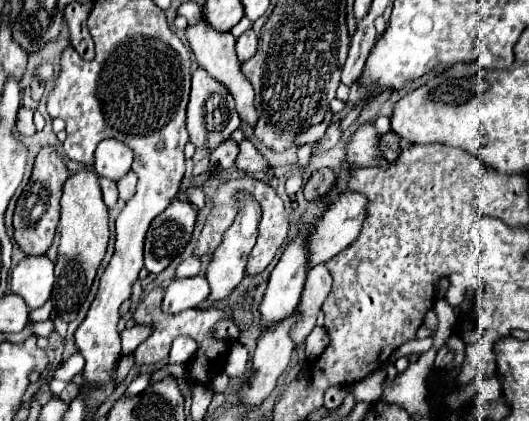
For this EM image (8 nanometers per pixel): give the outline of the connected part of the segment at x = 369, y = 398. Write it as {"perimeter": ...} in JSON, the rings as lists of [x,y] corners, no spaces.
{"perimeter":[[[382,368],[378,372],[374,372],[372,376],[364,378],[362,382],[356,382],[354,388],[352,388],[352,394],[354,394],[356,402],[366,402],[366,404],[376,402],[380,398],[380,392],[382,392],[380,380],[384,380],[384,376],[386,376],[386,372]]]}

